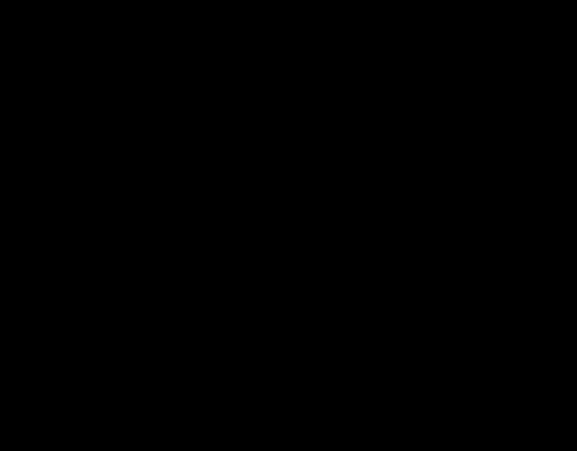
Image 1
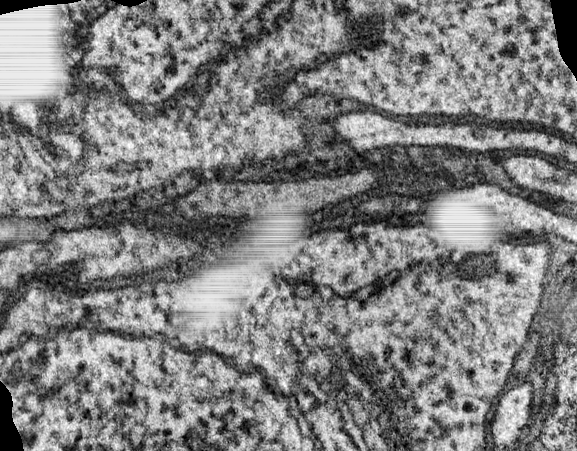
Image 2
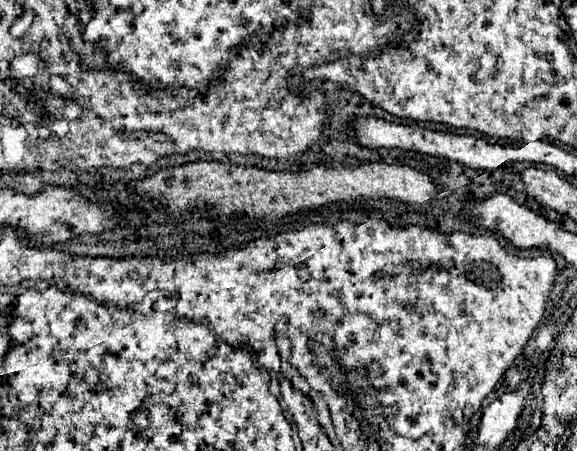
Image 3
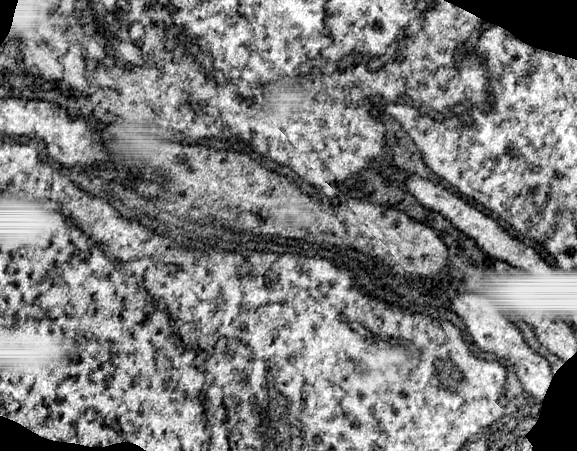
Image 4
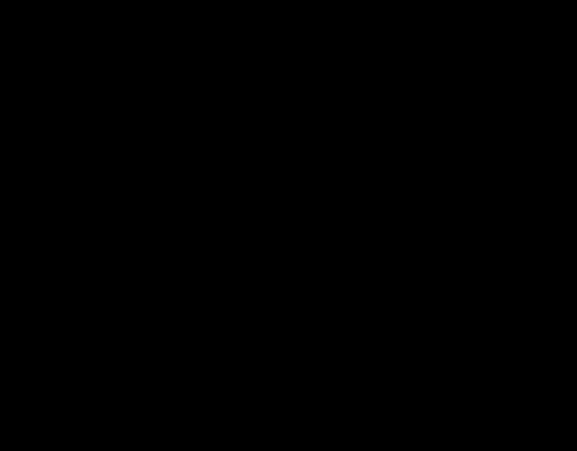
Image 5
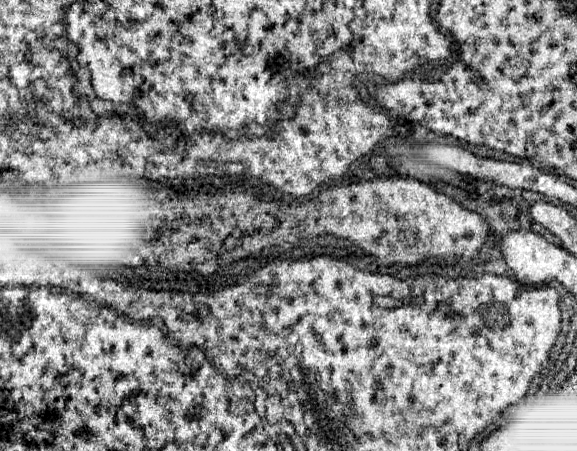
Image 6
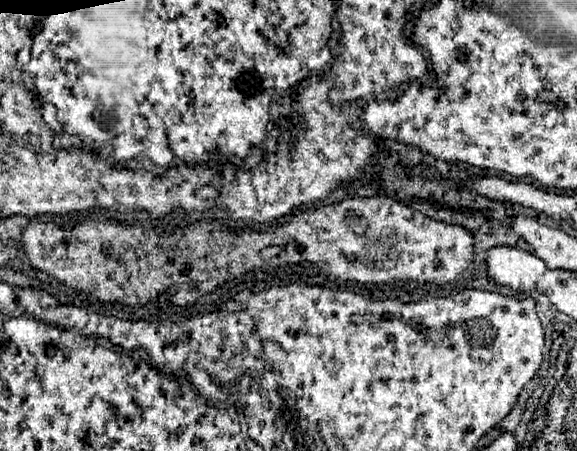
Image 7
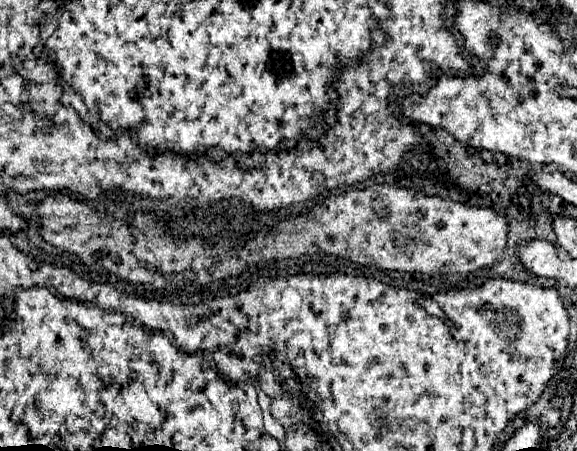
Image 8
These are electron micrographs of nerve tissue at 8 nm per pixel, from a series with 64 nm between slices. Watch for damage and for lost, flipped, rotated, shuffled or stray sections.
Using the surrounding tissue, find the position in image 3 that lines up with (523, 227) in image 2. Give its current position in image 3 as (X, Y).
(527, 241)

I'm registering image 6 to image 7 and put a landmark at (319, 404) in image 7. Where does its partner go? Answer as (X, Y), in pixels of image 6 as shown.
(338, 385)

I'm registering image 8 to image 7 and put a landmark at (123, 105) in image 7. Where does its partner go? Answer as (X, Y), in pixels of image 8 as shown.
(152, 80)

